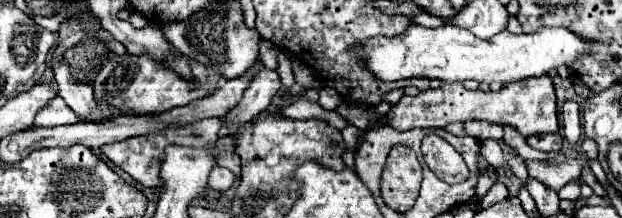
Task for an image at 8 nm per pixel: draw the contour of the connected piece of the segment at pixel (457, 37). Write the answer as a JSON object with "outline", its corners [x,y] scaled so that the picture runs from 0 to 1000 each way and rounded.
{"outline":[[[661,110],[645,165],[635,174],[596,174],[584,193],[584,266],[590,312],[613,367],[645,367],[645,358],[706,358],[715,376],[744,376],[744,367],[767,367],[767,376],[834,376],[870,339],[895,330],[902,303],[915,321],[921,349],[921,284],[931,275],[937,248],[950,239],[957,193],[944,193],[921,156],[912,128],[867,128],[854,156],[822,156],[809,138],[793,174],[767,174],[764,156],[751,147],[738,119],[706,119],[706,128],[683,128],[674,110]]]}

